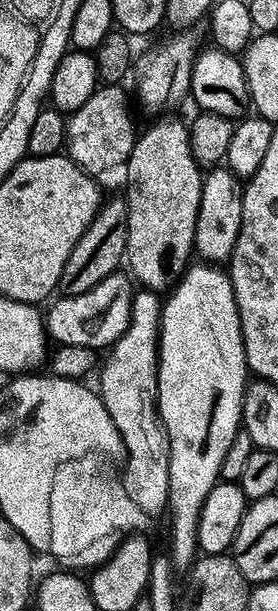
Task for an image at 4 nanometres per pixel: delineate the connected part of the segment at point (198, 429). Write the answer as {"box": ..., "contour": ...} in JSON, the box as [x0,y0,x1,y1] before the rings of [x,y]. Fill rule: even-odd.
{"box":[156,262,250,569],"contour":[[[192,262],[183,276],[167,293],[160,310],[160,367],[156,372],[156,395],[160,410],[160,423],[168,436],[168,507],[172,512],[173,569],[191,569],[198,556],[196,531],[202,514],[206,494],[220,480],[222,458],[230,450],[230,442],[242,431],[242,402],[244,390],[250,380],[244,335],[240,329],[240,311],[234,298],[232,278],[223,267],[215,263]]]}

